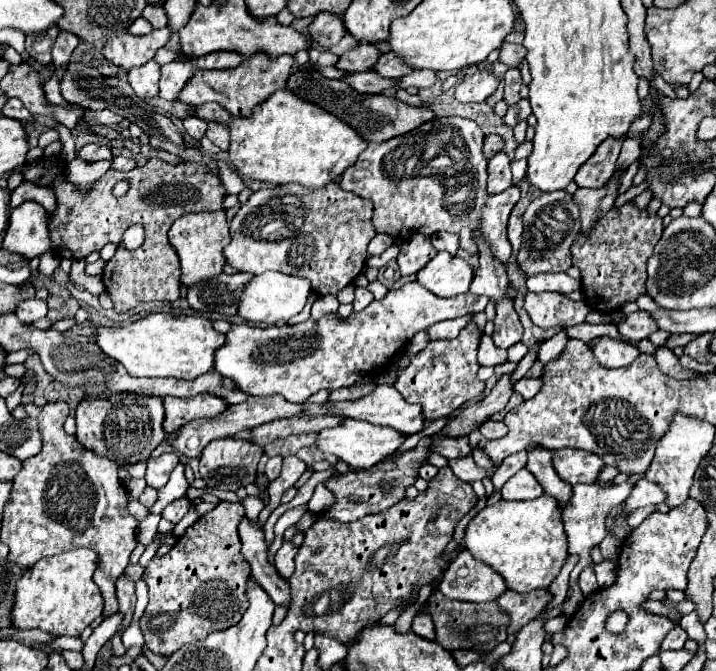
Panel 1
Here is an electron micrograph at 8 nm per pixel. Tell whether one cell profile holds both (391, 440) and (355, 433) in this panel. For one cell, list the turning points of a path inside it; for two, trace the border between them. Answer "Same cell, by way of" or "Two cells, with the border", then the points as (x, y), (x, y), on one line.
Same cell, by way of (372, 431)

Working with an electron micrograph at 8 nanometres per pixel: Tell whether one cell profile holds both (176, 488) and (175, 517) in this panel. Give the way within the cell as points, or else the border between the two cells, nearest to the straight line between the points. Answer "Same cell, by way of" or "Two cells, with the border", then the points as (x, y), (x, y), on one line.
Two cells, with the border (161, 514), (163, 512), (163, 509), (166, 509), (167, 505), (170, 505), (173, 501), (175, 501), (175, 499), (186, 497)

